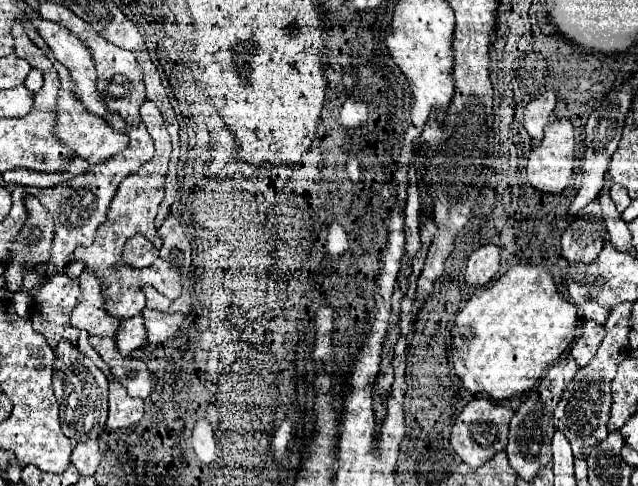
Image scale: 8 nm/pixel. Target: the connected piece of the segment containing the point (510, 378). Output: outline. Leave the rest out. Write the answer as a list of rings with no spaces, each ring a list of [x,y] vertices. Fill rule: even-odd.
[[[516,264],[510,266],[492,286],[478,288],[466,302],[452,326],[452,362],[456,376],[472,394],[488,394],[492,400],[512,398],[514,394],[530,390],[542,372],[568,348],[576,336],[576,306],[566,302],[542,266]]]

